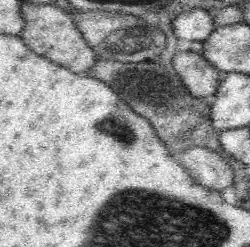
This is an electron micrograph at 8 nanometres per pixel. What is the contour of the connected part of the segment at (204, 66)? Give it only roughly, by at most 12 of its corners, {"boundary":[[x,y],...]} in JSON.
{"boundary":[[202,53],[172,59],[192,98],[214,96],[222,78]]}

